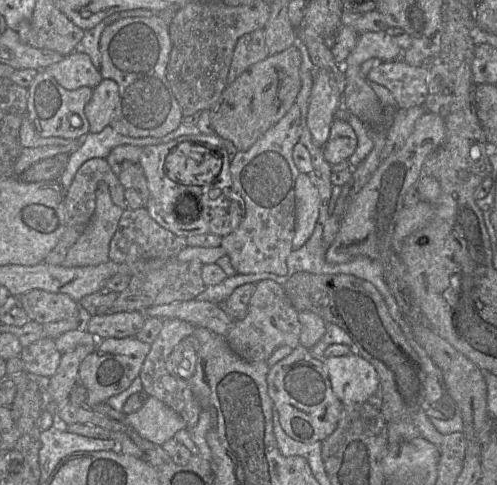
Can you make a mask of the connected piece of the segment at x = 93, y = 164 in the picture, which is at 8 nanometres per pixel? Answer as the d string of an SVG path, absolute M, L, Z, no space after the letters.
M104 158L89 159L80 166L73 178L70 187L66 191L65 231L59 242L44 260L45 263L51 265L63 264L68 251L82 235L95 212L96 191L100 182L104 182L108 185L111 199L115 205L121 207L123 210L128 208L124 196L125 188L119 182L118 176L112 171L107 160Z

